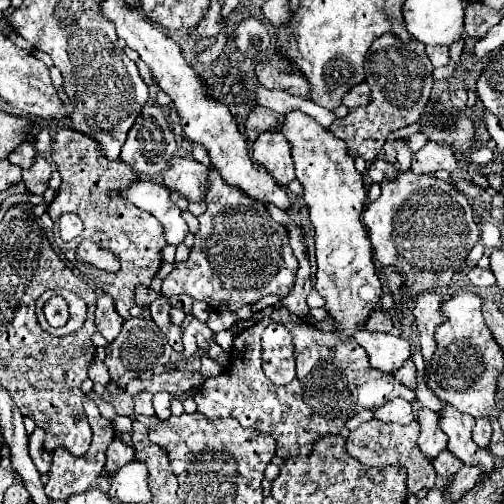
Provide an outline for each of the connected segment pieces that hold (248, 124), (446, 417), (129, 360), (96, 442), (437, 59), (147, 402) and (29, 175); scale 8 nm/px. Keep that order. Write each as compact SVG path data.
M254 108L248 118L244 120L244 134L248 138L248 144L252 144L260 132L264 130L272 130L278 132L282 128L284 116L270 110L270 108Z
M444 404L444 414L440 416L440 426L450 438L448 450L458 460L462 460L464 464L472 464L472 466L478 464L482 474L492 472L494 456L488 450L476 446L472 442L472 438L470 438L470 432L472 432L472 426L474 426L474 418L470 418L468 414L462 414L462 412L454 410L452 406Z
M130 318L130 320L124 322L118 338L108 344L104 364L108 366L112 382L120 388L126 388L126 384L132 378L150 370L152 366L156 366L156 364L176 364L178 360L182 360L182 354L172 350L172 346L166 342L166 334L162 334L162 330L158 330L158 326L154 326L154 320Z
M84 398L83 406L88 422L90 422L90 426L92 426L92 432L94 432L92 444L90 444L88 454L82 456L82 458L74 458L66 448L54 450L54 454L52 454L50 480L48 480L48 484L46 484L46 494L48 494L52 500L68 500L68 498L74 496L74 494L86 492L86 490L92 486L92 482L98 478L100 470L104 468L104 464L106 464L106 448L108 448L110 442L114 440L114 428L112 428L112 422L108 422L106 418L100 416L98 406L96 406L90 398Z
M426 46L426 54L428 54L428 58L430 58L434 68L448 66L448 62L450 62L448 46Z
M138 394L134 396L134 414L144 414L144 416L154 416L152 408L152 396L150 394Z
M36 154L32 166L22 172L22 182L26 184L30 194L44 194L44 190L48 188L50 174L52 174L50 162L44 160L40 154Z

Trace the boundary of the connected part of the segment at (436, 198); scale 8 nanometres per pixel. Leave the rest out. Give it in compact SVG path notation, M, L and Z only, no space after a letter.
M414 172L398 174L396 180L384 180L382 194L378 200L368 204L368 212L364 212L364 224L368 226L368 236L374 248L374 258L380 266L396 268L404 278L404 296L414 298L422 290L444 288L452 280L452 274L466 264L466 258L474 244L480 238L480 228L474 220L474 212L466 200L466 196L454 190L448 182L438 182L430 174L416 176Z

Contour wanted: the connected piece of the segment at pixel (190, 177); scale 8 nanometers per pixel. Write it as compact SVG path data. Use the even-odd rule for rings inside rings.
M192 158L176 160L164 174L166 188L178 192L188 202L200 202L208 190L210 166L204 166Z

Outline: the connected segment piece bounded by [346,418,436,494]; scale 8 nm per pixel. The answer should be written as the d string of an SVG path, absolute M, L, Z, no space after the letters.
M415 419L410 425L402 426L399 424L384 424L378 420L370 420L366 424L362 424L362 428L356 428L354 432L348 434L346 438L346 452L356 458L358 462L366 464L366 466L376 466L376 468L384 468L384 466L402 466L406 470L406 490L408 494L418 494L420 490L432 490L434 480L436 480L436 472L432 468L430 462L424 462L422 452L418 450L416 438L420 434L420 426Z

